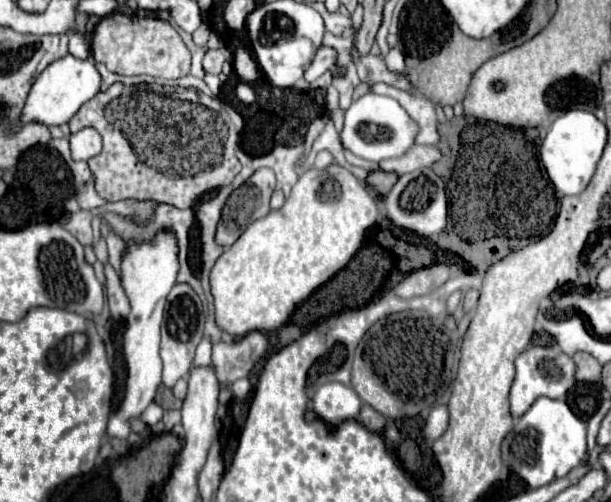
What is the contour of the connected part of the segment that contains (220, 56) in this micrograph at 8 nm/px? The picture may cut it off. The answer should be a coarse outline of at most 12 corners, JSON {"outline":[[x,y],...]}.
{"outline":[[228,48],[208,50],[204,56],[204,72],[220,74],[222,64],[230,60]]}

